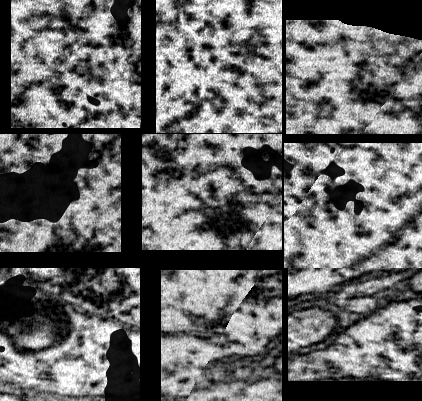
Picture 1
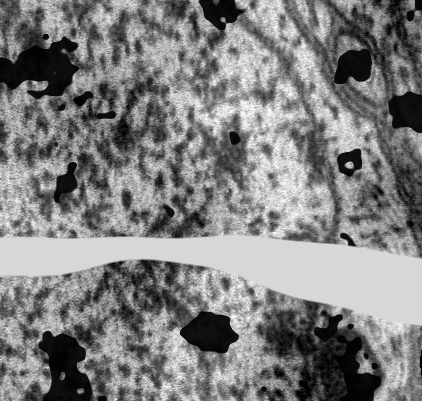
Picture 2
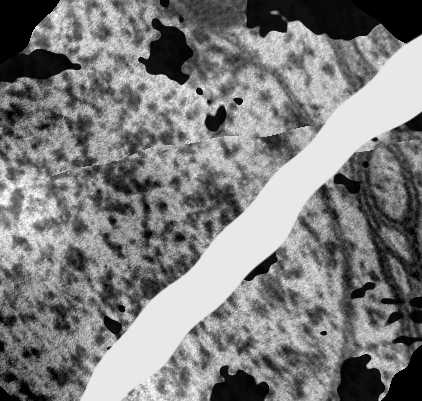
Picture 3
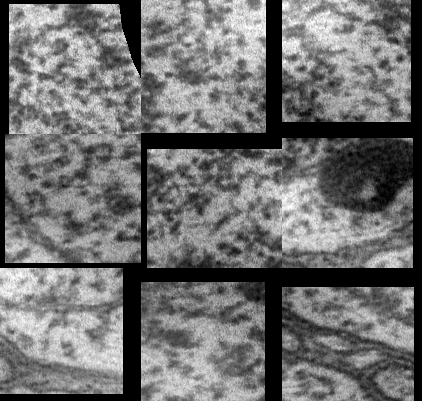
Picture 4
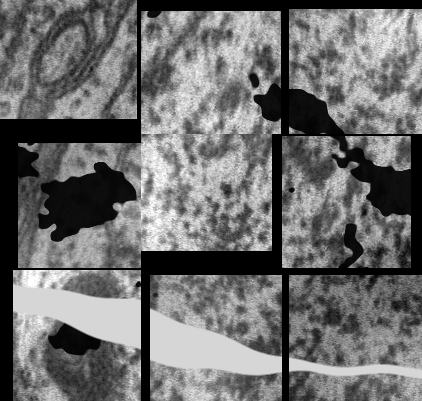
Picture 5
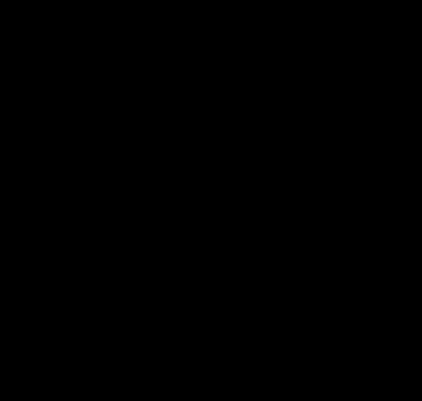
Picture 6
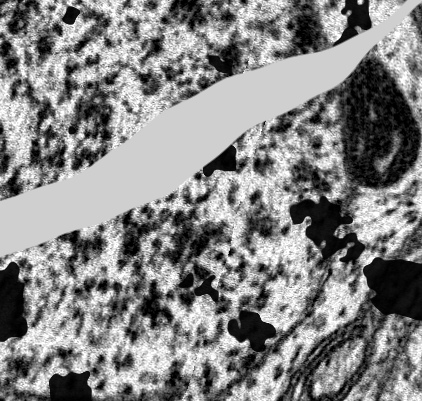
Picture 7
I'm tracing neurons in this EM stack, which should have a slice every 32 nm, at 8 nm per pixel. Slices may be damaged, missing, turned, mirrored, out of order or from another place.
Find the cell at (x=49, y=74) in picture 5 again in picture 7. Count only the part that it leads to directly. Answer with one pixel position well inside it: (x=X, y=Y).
(x=330, y=374)

